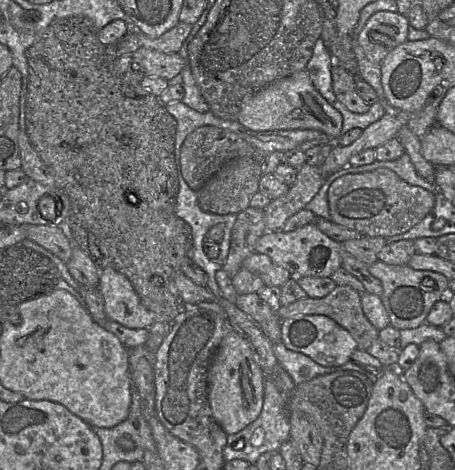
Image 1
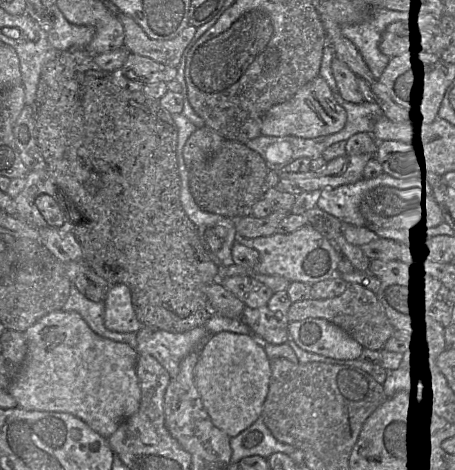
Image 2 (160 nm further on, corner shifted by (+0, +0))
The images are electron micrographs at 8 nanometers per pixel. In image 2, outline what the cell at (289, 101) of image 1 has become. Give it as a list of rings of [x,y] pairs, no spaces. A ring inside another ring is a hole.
[[[318,76],[288,101],[275,105],[266,113],[261,127],[263,136],[296,136],[313,139],[341,131],[346,124],[346,112],[335,101],[326,81]]]

